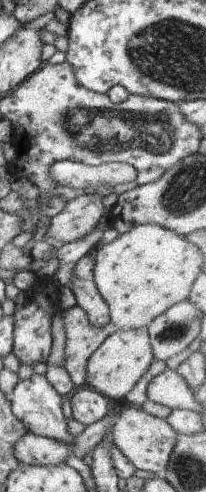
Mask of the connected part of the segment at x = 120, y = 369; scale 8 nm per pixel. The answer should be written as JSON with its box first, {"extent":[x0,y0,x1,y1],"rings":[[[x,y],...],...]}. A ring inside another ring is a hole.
{"extent":[86,327,154,404],"rings":[[[146,327],[135,330],[115,330],[90,356],[87,363],[86,382],[92,389],[106,396],[113,404],[130,393],[154,362],[150,336]]]}

